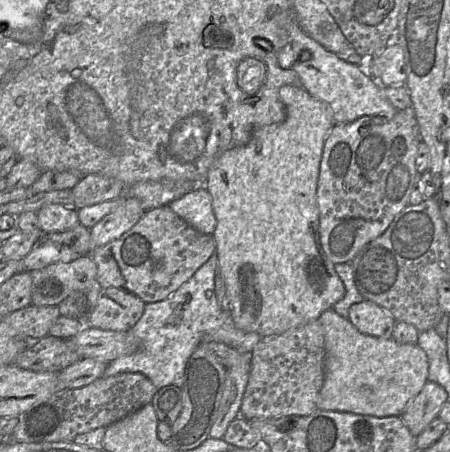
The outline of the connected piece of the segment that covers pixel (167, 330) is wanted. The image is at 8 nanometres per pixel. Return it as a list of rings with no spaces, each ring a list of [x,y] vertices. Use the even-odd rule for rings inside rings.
[[[216,250],[189,280],[183,283],[170,297],[146,303],[142,317],[129,330],[138,339],[138,349],[108,363],[103,377],[120,373],[141,373],[158,389],[174,385],[182,389],[186,364],[202,342],[221,342],[240,353],[252,353],[261,336],[255,332],[238,329],[230,312],[220,308],[215,294],[215,275],[218,268]]]

